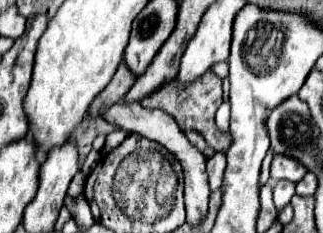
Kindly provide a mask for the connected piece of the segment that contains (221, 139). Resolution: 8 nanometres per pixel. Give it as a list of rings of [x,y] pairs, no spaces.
[[[205,71],[205,75],[201,75],[201,79],[197,79],[197,83],[189,83],[189,87],[177,87],[177,83],[173,83],[173,81],[163,83],[157,91],[153,91],[153,95],[147,95],[145,99],[141,99],[141,105],[147,109],[163,109],[165,113],[169,113],[177,121],[181,131],[195,129],[205,137],[205,141],[215,151],[227,153],[229,143],[231,143],[231,135],[225,135],[215,125],[215,113],[223,101],[221,95],[223,95],[221,79],[213,71]]]

